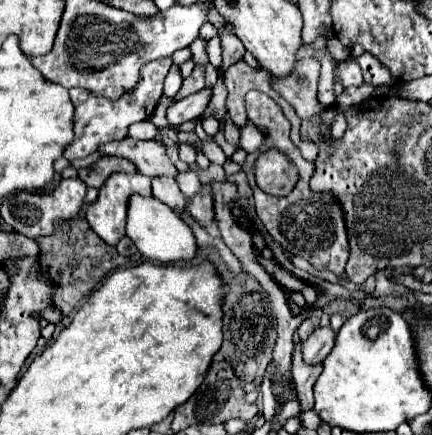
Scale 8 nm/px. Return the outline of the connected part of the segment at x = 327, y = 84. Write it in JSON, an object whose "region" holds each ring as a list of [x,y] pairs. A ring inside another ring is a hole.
{"region":[[[323,50],[317,54],[317,58],[321,60],[321,78],[319,78],[319,100],[325,106],[333,106],[336,96],[333,89],[333,58]]]}

